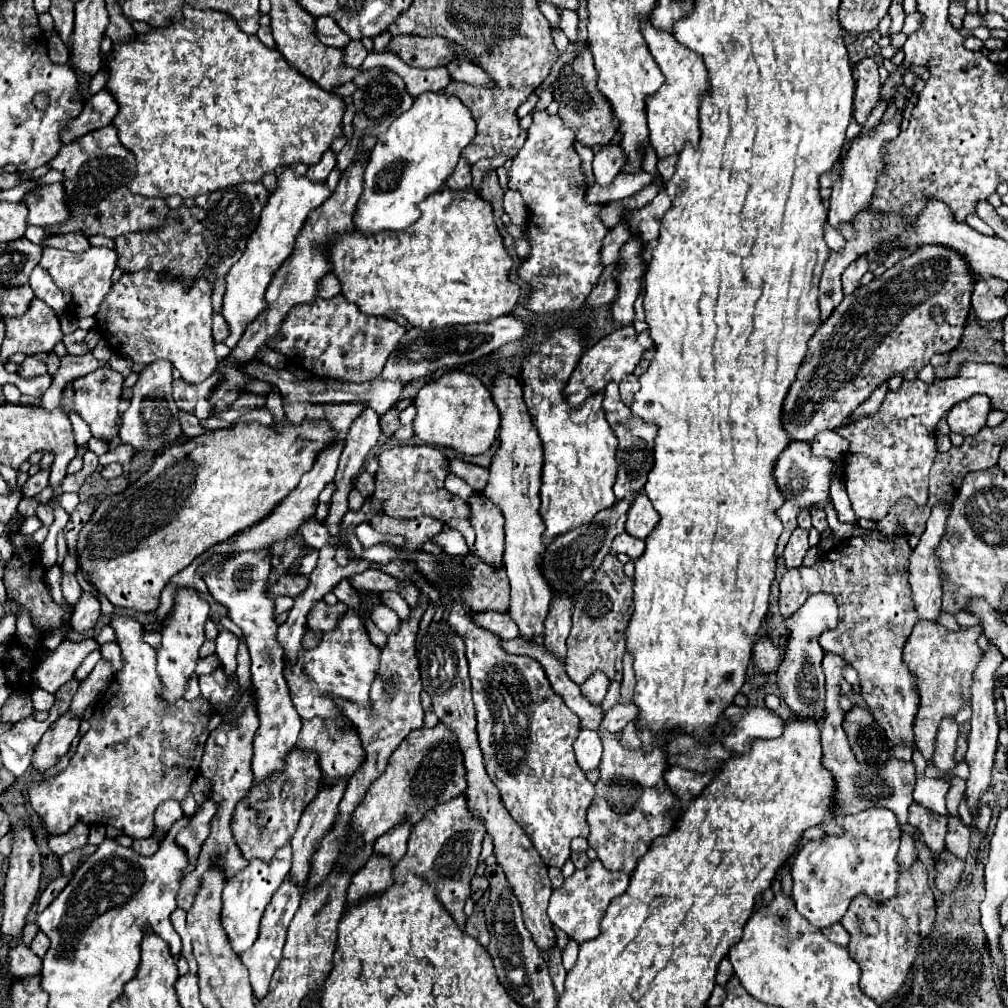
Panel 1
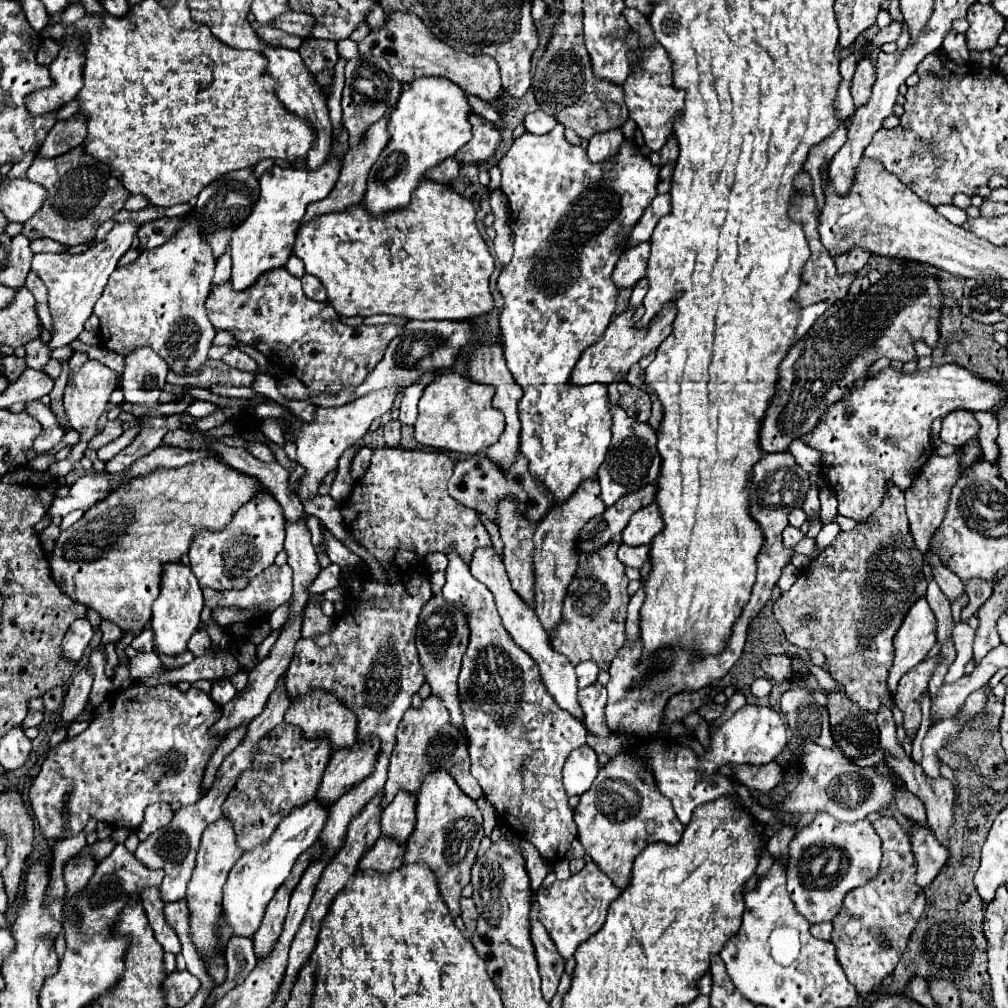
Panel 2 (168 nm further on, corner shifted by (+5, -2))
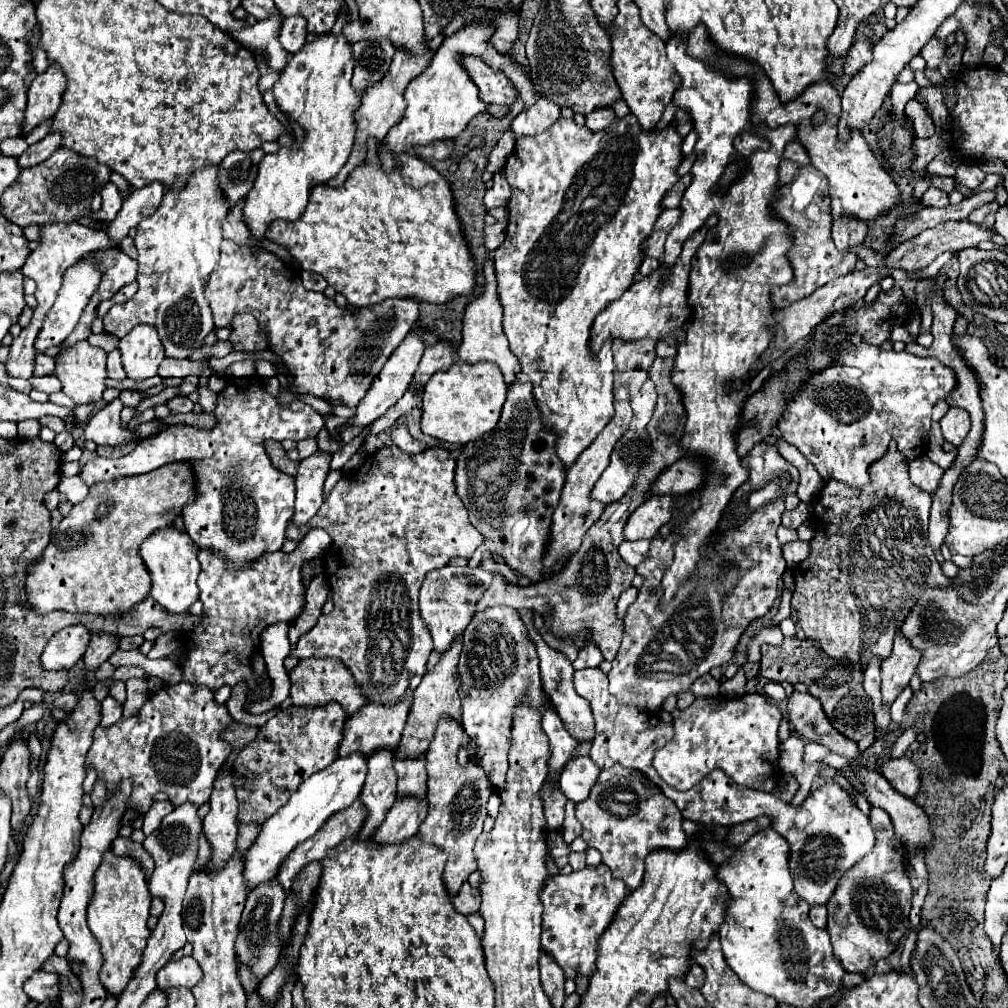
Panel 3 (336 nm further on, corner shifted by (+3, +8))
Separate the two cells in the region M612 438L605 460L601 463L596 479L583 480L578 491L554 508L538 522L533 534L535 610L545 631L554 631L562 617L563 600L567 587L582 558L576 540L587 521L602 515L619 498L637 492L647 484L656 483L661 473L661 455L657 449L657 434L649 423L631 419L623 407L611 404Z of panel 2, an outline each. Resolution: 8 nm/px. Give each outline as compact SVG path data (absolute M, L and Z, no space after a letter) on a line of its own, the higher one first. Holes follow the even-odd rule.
M611 404L612 438L605 460L598 470L601 489L601 501L605 507L611 507L619 498L631 492L637 492L647 484L656 483L661 473L661 455L657 449L657 434L649 423L631 419L623 407Z
M598 479L583 480L578 491L554 508L538 522L533 534L534 554L534 592L535 610L545 631L554 631L562 617L563 600L567 587L577 570L577 563L582 558L576 540L587 521L605 512L605 504L601 501L601 489Z

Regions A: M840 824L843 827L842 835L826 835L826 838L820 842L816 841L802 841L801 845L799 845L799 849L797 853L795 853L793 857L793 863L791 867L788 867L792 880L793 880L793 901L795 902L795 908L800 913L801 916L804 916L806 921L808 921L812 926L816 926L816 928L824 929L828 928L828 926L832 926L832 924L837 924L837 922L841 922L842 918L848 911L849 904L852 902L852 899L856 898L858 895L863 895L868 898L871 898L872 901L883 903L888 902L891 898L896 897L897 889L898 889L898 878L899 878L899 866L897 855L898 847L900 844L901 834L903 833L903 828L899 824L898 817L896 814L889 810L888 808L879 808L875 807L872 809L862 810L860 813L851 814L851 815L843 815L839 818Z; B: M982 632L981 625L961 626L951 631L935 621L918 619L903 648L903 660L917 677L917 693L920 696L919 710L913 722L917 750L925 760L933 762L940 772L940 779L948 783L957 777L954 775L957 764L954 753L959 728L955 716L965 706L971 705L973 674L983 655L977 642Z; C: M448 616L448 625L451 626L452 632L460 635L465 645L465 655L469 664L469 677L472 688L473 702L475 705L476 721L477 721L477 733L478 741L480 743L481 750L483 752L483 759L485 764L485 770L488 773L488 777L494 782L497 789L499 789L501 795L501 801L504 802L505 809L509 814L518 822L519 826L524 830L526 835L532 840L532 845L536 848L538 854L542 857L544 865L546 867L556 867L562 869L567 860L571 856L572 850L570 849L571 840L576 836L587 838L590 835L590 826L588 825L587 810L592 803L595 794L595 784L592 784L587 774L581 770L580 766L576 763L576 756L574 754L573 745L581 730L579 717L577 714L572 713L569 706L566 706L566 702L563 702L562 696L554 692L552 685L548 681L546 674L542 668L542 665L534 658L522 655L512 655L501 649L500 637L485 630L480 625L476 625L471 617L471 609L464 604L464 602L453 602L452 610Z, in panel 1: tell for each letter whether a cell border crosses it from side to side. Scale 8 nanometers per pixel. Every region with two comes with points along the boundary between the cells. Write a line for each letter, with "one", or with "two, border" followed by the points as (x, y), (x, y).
A: one
B: two, border (954, 719), (946, 717), (939, 724), (934, 740), (933, 758), (930, 760)
C: one

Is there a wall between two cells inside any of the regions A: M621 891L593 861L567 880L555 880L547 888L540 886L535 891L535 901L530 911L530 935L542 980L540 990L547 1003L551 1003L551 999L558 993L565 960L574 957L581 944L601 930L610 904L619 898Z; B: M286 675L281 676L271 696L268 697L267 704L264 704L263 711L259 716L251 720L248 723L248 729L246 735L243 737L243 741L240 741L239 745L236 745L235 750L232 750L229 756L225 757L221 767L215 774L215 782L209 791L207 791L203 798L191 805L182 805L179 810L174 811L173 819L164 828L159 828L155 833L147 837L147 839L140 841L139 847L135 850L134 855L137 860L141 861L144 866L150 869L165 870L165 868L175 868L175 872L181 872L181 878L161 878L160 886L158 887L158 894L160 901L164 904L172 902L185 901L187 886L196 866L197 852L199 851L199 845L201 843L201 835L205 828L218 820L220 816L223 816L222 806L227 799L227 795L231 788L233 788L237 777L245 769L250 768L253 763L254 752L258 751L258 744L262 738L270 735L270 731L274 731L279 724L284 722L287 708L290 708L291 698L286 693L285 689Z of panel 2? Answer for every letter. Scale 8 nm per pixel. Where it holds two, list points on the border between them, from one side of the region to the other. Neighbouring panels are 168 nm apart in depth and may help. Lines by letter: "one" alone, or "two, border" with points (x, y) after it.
A: two, border (535, 899), (538, 903), (537, 919), (564, 960)
B: one

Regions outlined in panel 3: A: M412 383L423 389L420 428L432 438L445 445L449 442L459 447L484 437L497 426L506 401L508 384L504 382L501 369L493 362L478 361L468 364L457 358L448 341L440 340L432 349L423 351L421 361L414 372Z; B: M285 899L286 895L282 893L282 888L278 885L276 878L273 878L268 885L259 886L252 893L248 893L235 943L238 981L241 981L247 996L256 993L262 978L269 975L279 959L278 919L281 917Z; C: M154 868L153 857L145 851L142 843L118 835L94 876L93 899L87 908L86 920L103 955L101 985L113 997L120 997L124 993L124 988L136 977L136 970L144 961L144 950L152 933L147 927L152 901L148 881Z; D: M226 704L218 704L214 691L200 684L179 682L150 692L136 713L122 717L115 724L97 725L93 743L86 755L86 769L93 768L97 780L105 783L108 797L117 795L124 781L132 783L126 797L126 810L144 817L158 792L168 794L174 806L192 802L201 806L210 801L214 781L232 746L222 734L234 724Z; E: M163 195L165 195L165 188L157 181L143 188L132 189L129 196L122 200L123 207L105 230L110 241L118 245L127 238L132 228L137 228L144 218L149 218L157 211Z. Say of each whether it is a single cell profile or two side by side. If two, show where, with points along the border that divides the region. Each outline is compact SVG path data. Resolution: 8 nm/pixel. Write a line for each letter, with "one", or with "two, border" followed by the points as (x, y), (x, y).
A: two, border (457, 358), (447, 367), (437, 371), (423, 385), (424, 387)
B: two, border (238, 965), (247, 964), (260, 980)
C: two, border (110, 848), (114, 854), (132, 857), (140, 866), (147, 881)
D: one
E: one

